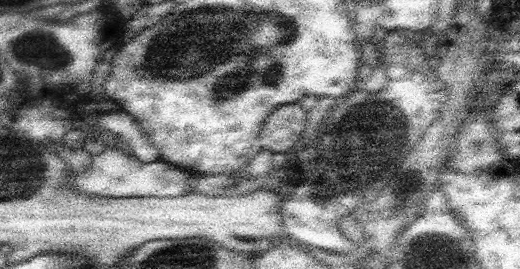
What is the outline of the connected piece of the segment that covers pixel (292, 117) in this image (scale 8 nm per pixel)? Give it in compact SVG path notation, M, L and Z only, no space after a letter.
M299 102L278 107L263 124L259 134L261 150L287 153L306 130L306 113Z

